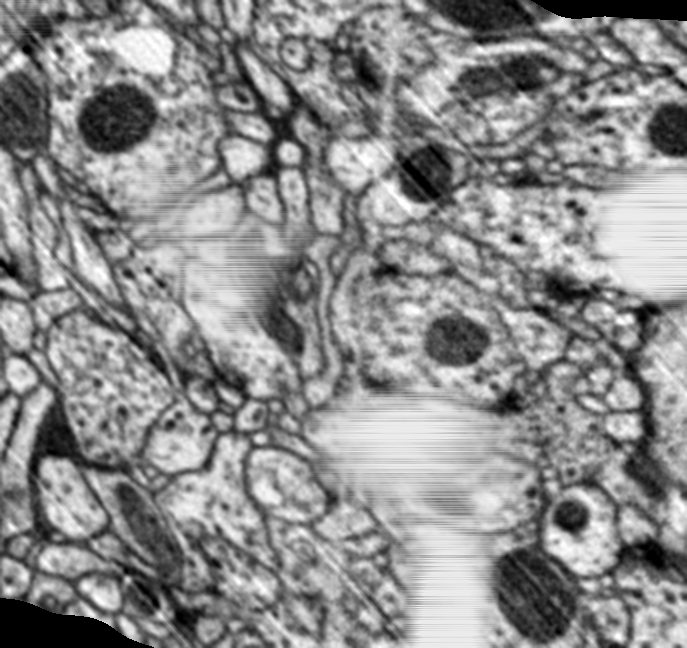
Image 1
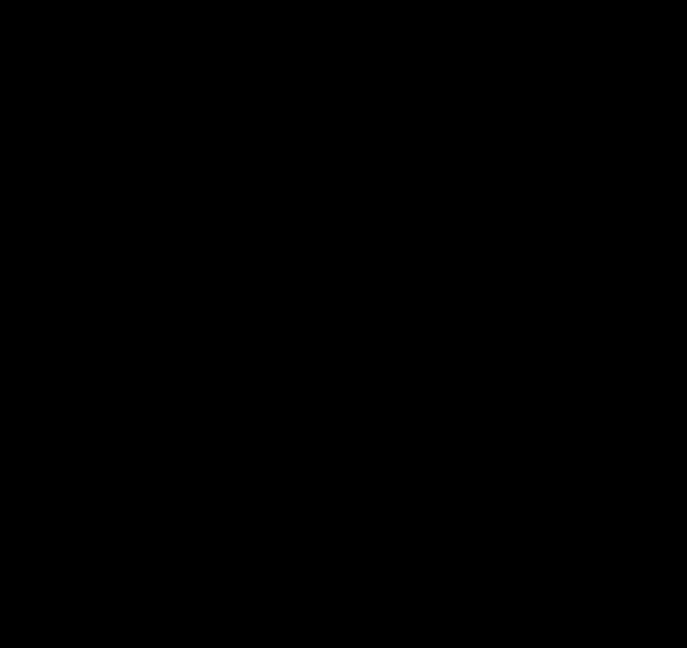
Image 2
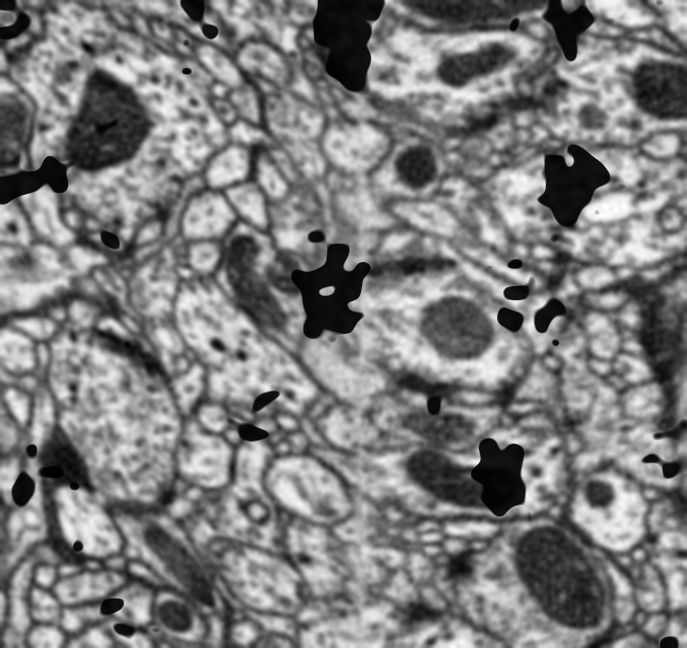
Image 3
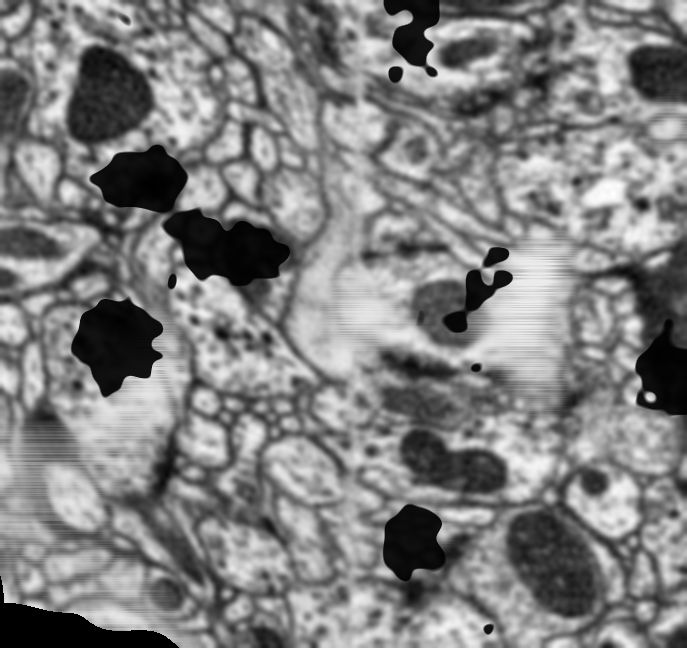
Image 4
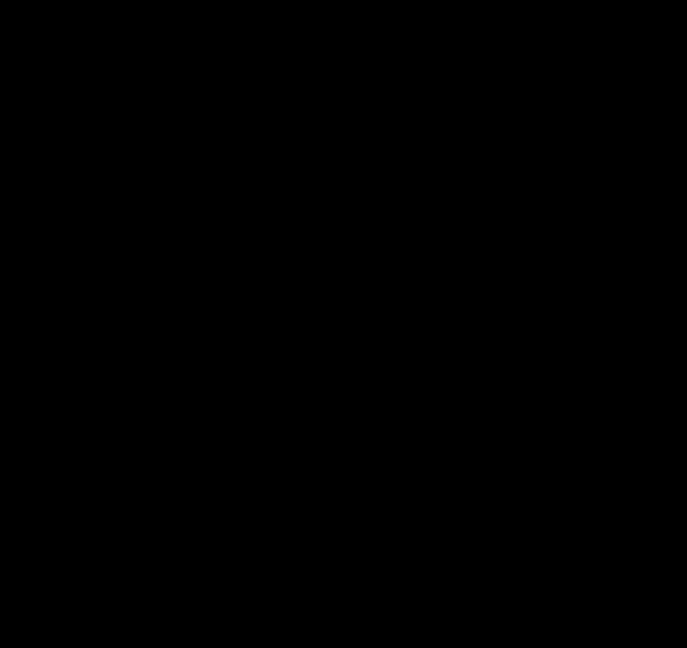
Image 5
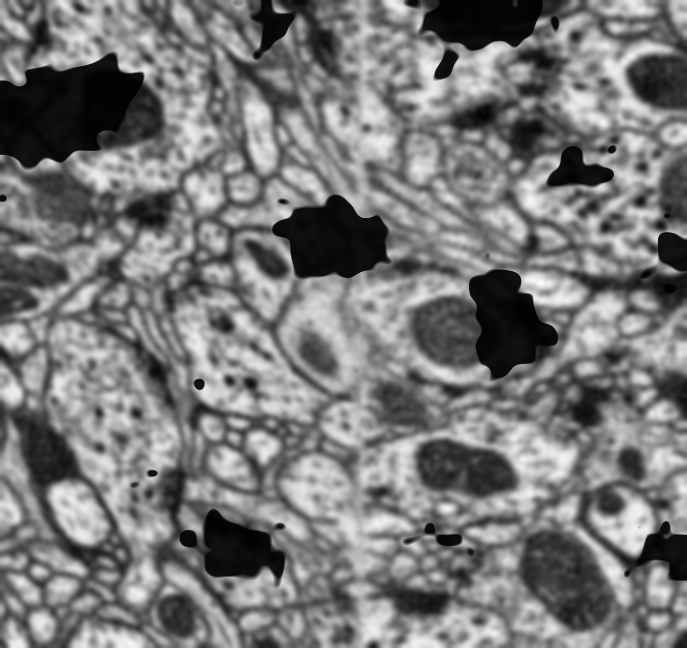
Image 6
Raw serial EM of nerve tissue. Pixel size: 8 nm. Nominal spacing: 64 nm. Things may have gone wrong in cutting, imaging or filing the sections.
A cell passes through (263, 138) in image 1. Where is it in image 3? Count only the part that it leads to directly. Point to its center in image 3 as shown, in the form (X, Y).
(241, 132)

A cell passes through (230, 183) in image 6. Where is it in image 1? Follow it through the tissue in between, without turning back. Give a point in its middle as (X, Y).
(261, 192)

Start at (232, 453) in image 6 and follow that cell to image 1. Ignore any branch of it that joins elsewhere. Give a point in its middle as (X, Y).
(184, 440)

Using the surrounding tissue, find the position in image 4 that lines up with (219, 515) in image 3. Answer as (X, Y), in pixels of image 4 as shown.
(210, 495)

